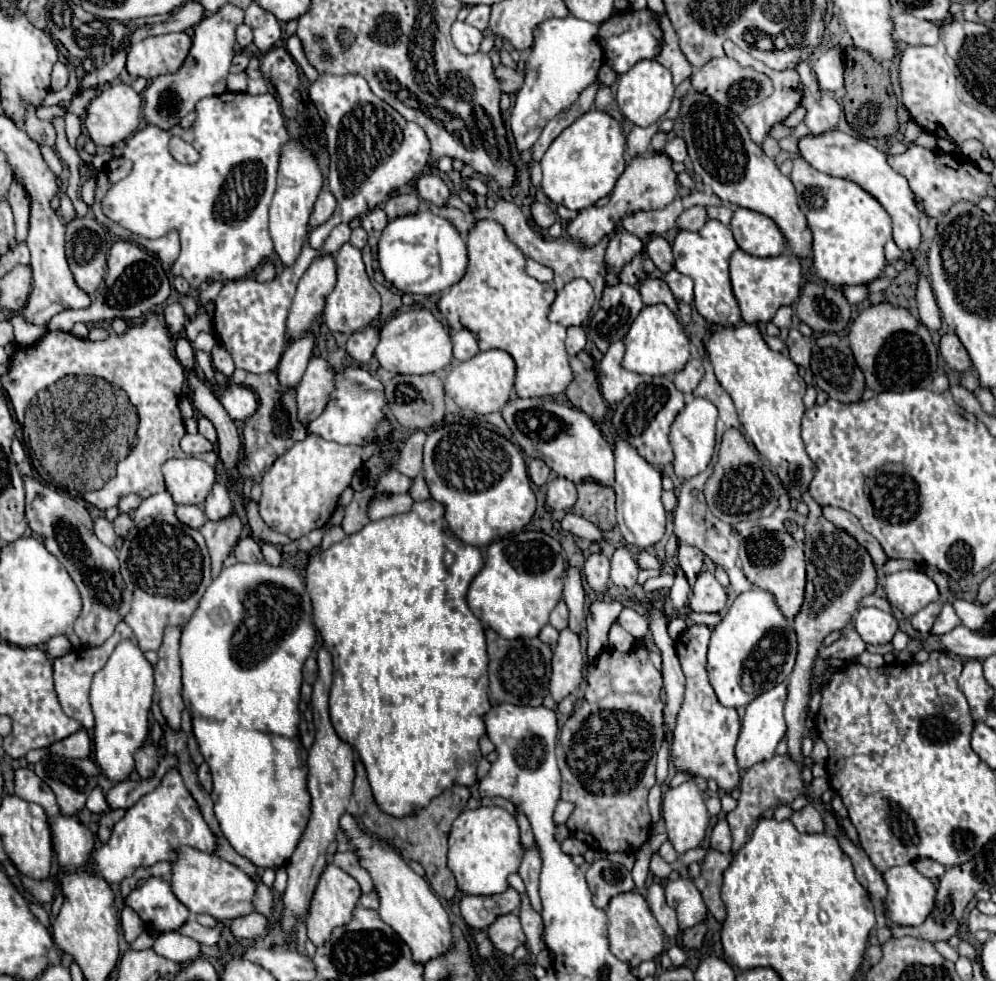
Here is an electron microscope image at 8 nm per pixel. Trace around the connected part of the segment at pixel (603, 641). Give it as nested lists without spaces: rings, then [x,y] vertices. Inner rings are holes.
[[[598,599],[590,605],[586,617],[586,631],[588,631],[588,659],[598,657],[608,647],[608,631],[612,623],[618,619],[618,613],[624,605],[616,599]]]

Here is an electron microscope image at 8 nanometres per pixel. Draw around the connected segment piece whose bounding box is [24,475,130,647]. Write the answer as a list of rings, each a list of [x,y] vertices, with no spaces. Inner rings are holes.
[[[24,475],[24,489],[26,521],[30,529],[44,539],[46,549],[66,567],[82,595],[82,613],[74,621],[72,631],[78,635],[80,645],[98,647],[114,633],[114,627],[130,609],[130,595],[126,595],[126,587],[118,571],[116,551],[96,539],[92,531],[92,517],[78,501],[58,493],[54,487],[42,485],[30,475]]]

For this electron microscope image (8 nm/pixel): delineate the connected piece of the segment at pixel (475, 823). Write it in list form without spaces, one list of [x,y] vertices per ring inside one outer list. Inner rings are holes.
[[[478,807],[474,811],[462,811],[448,833],[448,867],[458,881],[458,889],[470,895],[496,895],[506,891],[508,875],[518,871],[522,855],[524,849],[520,845],[516,819],[502,807]]]

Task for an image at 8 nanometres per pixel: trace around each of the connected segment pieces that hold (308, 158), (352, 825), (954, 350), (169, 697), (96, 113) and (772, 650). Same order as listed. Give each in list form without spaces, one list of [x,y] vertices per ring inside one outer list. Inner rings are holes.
[[[290,141],[282,147],[280,169],[278,169],[278,189],[270,207],[270,235],[274,241],[274,251],[284,265],[294,265],[300,257],[304,243],[308,241],[308,221],[314,209],[314,201],[322,189],[322,173],[310,151],[304,151],[300,143]]]
[[[346,813],[340,819],[340,827],[346,831],[346,835],[352,839],[352,843],[356,845],[356,855],[362,863],[362,867],[368,869],[368,873],[372,875],[374,887],[380,895],[380,917],[386,925],[390,925],[400,937],[402,941],[406,941],[406,945],[412,951],[414,963],[424,965],[426,961],[434,959],[434,957],[442,957],[442,953],[448,953],[450,949],[454,949],[454,935],[452,935],[452,923],[448,919],[446,909],[442,907],[442,903],[438,901],[438,897],[434,895],[434,891],[430,889],[428,881],[420,875],[416,875],[398,855],[398,851],[388,845],[382,843],[378,839],[374,839],[368,833],[362,833],[356,825],[356,819]]]
[[[948,331],[946,335],[942,335],[940,353],[942,353],[942,347],[944,347],[944,361],[948,363],[950,369],[954,369],[958,373],[966,373],[972,369],[970,355],[966,353],[964,345],[958,341],[958,335],[954,331]]]
[[[166,627],[164,643],[158,649],[158,663],[154,667],[156,691],[160,695],[160,709],[172,731],[180,731],[180,715],[184,711],[182,681],[180,681],[180,657],[178,645],[180,627]]]
[[[110,83],[102,89],[102,93],[90,101],[84,117],[84,125],[88,129],[90,139],[100,147],[114,147],[122,141],[126,141],[140,125],[140,109],[142,99],[140,95],[126,83]]]
[[[762,589],[746,591],[736,597],[722,623],[712,629],[708,647],[710,685],[724,707],[744,707],[768,689],[784,683],[796,661],[794,625],[780,613],[774,595]]]

